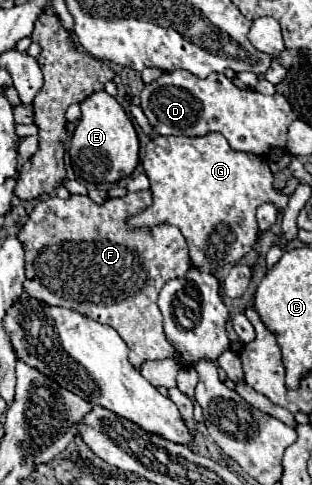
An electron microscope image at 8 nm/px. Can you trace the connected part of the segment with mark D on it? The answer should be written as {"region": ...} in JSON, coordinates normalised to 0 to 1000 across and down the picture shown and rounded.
{"region":[[[558,144],[558,148],[526,148],[500,169],[481,169],[462,177],[455,194],[455,227],[494,264],[500,276],[526,280],[654,280],[667,272],[705,272],[750,309],[776,313],[814,313],[821,322],[859,322],[878,305],[910,305],[917,301],[917,276],[929,252],[949,247],[923,206],[904,194],[878,198],[846,198],[821,186],[776,186],[763,181],[737,161],[718,153],[673,153],[667,161],[628,161],[622,153],[603,153],[596,144]]]}

